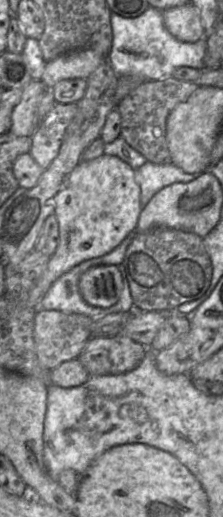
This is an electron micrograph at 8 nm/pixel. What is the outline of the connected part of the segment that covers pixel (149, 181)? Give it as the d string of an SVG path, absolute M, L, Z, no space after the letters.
M146 162L135 171L135 180L141 190L141 208L143 209L151 198L164 187L179 182L190 182L197 176L184 172L173 163L155 164Z

